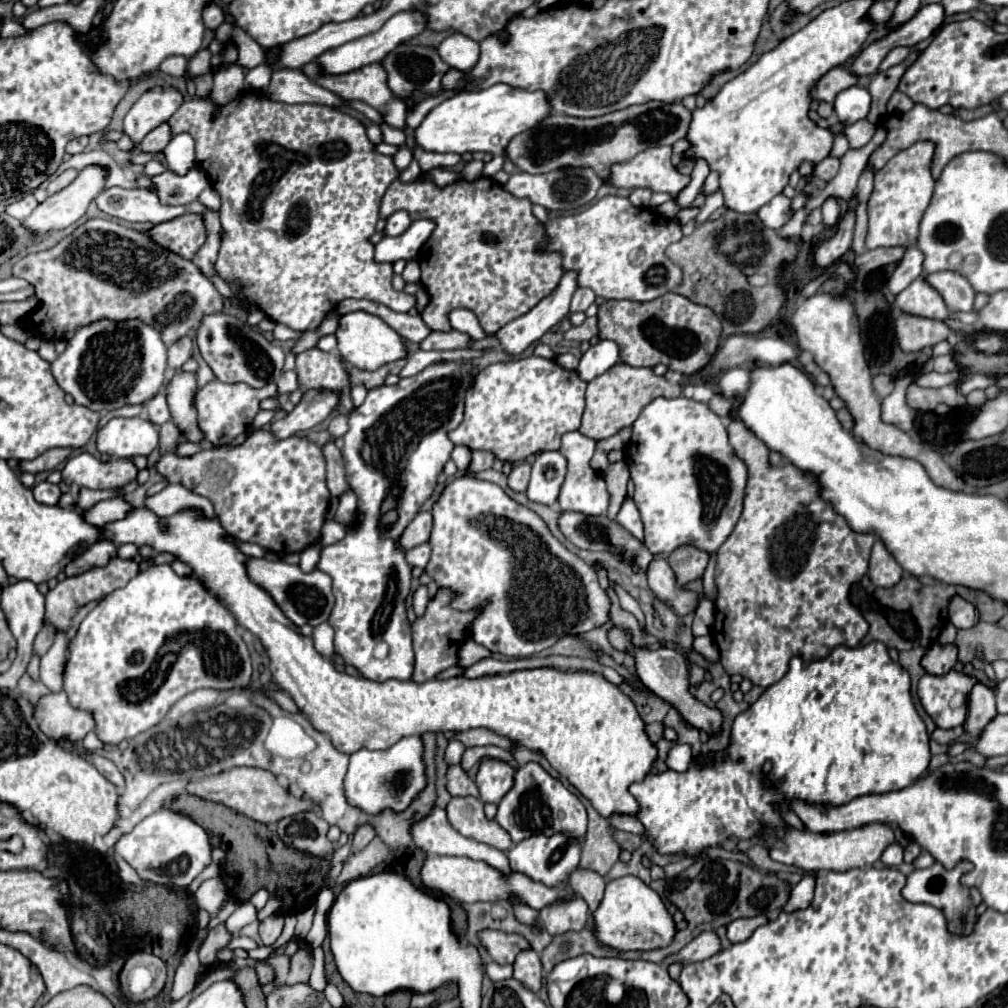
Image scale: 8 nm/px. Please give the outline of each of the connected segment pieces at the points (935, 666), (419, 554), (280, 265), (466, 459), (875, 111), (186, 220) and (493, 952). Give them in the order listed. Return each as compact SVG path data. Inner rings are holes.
M936 641L926 649L922 657L922 667L932 675L944 675L954 667L956 659L958 659L958 647L954 643L942 645Z
M422 543L422 545L418 545L418 547L414 547L414 549L410 549L410 551L406 553L406 561L408 561L412 567L426 567L426 563L428 563L428 559L430 559L430 553L432 553L430 545L428 545L428 543Z
M240 95L234 101L230 101L226 107L216 107L210 97L192 97L186 103L182 103L182 107L168 119L168 125L170 125L172 137L178 133L190 133L194 137L196 153L198 153L198 167L210 175L212 187L222 197L220 223L222 223L224 237L222 237L222 247L218 251L214 269L234 291L234 297L230 299L232 305L236 305L236 307L254 305L260 311L264 311L272 321L284 323L294 331L316 329L322 323L322 319L326 317L326 313L330 313L332 307L336 307L342 299L348 299L348 297L370 299L370 301L382 303L382 305L386 305L394 311L402 311L402 313L408 313L414 307L414 303L416 303L414 295L396 291L392 287L392 283L390 283L392 275L394 275L392 263L378 263L374 259L374 243L370 243L370 237L376 231L376 221L380 217L380 199L386 193L388 185L398 179L400 171L396 169L392 157L376 153L374 145L366 137L364 125L358 119L354 119L348 113L336 111L332 107L324 107L324 105L288 105L288 103L270 101L268 97Z
M456 447L452 451L452 461L456 463L456 467L460 471L466 471L468 465L470 465L470 459L472 459L472 451L468 447Z
M914 51L906 57L906 61L902 61L900 65L884 71L884 73L876 73L868 85L868 91L872 95L872 109L870 109L870 115L868 115L868 121L878 125L880 117L886 113L886 103L890 99L890 95L896 91L904 71L918 59L920 51Z
M186 213L170 223L160 223L150 231L150 237L160 247L170 249L184 259L194 259L206 239L206 229L202 227L202 219L198 219L198 215Z
M492 929L478 931L478 939L482 947L488 951L488 955L500 965L514 963L518 951L522 951L522 947L530 947L522 935L510 935L510 933L492 931Z

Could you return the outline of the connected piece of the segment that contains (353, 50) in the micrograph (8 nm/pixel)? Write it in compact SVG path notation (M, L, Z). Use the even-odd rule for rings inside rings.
M402 11L402 13L396 13L392 15L378 31L370 33L370 35L364 35L360 39L354 39L354 41L348 41L336 49L330 49L326 51L324 55L318 57L318 63L322 63L322 67L326 67L326 71L330 71L330 75L340 75L340 73L346 73L346 71L354 71L358 67L364 67L364 65L370 65L370 63L376 63L376 61L382 61L392 49L396 49L398 45L402 43L408 43L410 39L414 39L416 35L420 35L424 29L426 29L426 23L428 23L428 17L422 13L422 11Z

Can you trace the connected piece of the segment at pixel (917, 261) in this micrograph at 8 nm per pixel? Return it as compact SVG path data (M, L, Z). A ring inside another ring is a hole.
M910 247L906 251L906 255L902 257L902 261L898 263L896 271L892 273L890 281L888 281L888 289L892 295L898 295L902 289L906 289L918 275L922 275L922 261L924 261L924 255L916 249L916 247Z

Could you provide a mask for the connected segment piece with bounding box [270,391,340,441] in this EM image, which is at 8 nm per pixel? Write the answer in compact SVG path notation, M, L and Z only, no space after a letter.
M306 391L302 403L296 405L292 413L288 413L284 419L274 421L270 427L270 433L282 441L286 437L292 437L300 431L312 429L320 421L324 421L338 405L338 395L330 391Z

